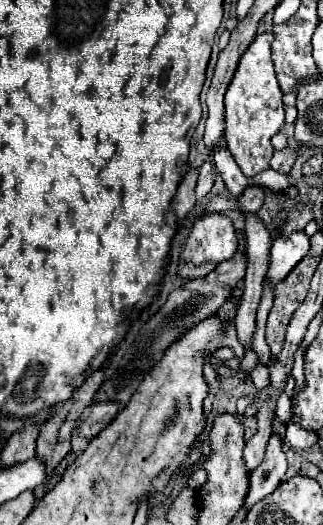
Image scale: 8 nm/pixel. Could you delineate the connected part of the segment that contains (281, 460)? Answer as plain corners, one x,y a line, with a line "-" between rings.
271,435
263,463
249,475
249,497
245,497
245,507
253,507
259,499
271,495
283,481
287,471
287,457
281,451
281,437

